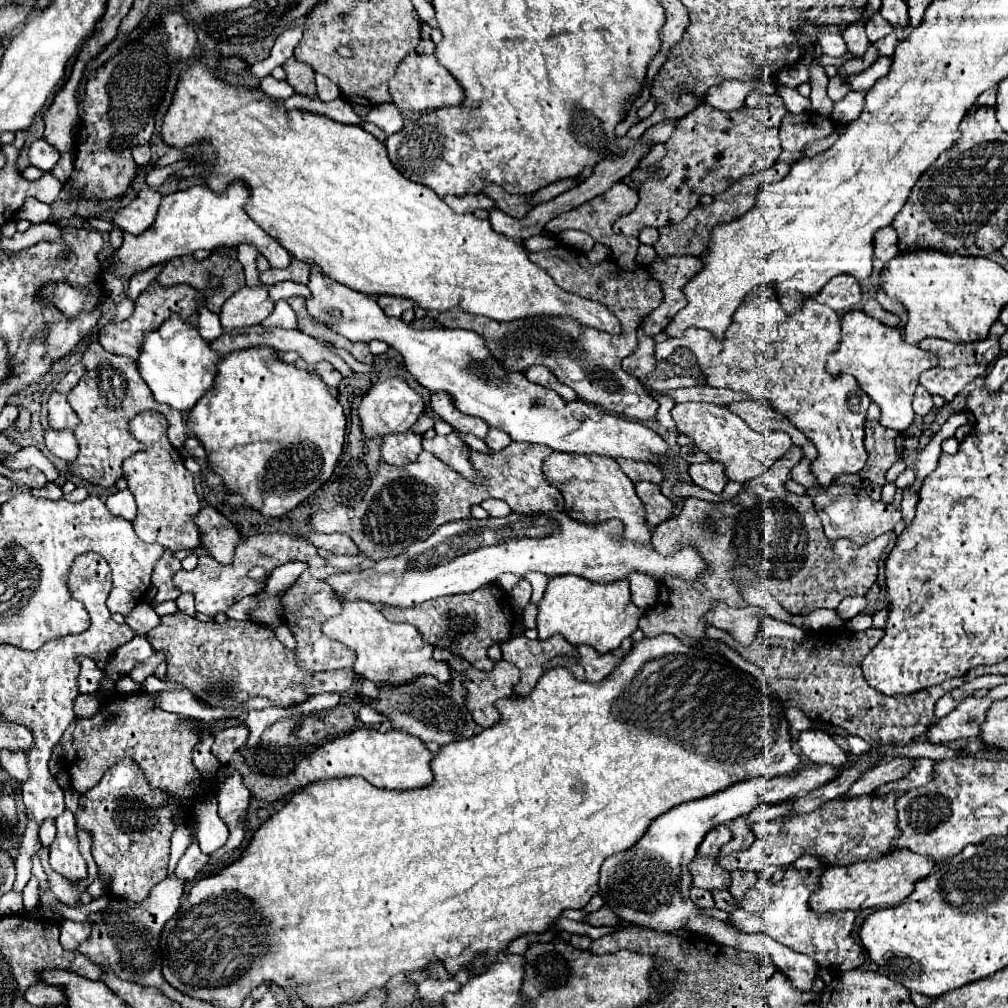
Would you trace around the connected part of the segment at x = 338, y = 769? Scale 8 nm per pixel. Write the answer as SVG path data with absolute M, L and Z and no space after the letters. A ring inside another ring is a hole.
M360 728L360 730L354 730L354 732L350 732L346 736L334 738L332 742L322 744L320 748L316 748L308 758L304 758L284 778L272 778L272 776L264 776L264 774L252 772L246 766L244 756L240 752L236 752L230 758L230 762L226 766L228 768L226 776L240 774L244 786L250 790L250 796L254 800L260 800L260 802L278 802L278 800L290 796L292 792L296 792L298 788L308 786L310 782L326 780L326 778L342 778L342 776L362 776L372 786L386 788L386 790L422 788L422 786L426 786L426 784L432 782L430 760L432 760L432 754L424 746L424 742L420 742L414 736L410 736L408 732L388 730L388 732L382 734L382 732L374 730L374 728Z

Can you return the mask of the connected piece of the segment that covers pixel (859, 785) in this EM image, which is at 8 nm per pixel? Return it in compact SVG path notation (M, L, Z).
M892 758L882 762L880 766L868 770L862 774L862 778L858 778L846 796L860 796L860 794L872 794L878 786L886 784L886 782L894 782L900 780L902 776L906 776L906 772L914 766L914 762L910 758Z

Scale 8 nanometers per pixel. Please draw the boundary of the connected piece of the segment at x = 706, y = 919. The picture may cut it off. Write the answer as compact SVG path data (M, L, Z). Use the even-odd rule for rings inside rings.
M802 766L800 774L794 778L754 778L738 782L724 792L718 792L718 796L706 796L702 800L692 800L686 804L680 804L678 808L672 808L666 812L666 816L660 816L650 824L650 832L634 844L634 848L628 848L626 852L618 852L614 856L608 856L600 868L600 896L604 898L604 906L608 906L622 922L650 928L658 932L674 932L674 930L686 930L700 936L706 936L710 942L726 944L738 950L746 950L752 954L760 954L772 960L772 964L796 986L798 990L812 992L814 988L814 976L818 972L818 966L810 956L804 956L800 952L794 952L766 934L742 934L736 928L732 928L726 922L720 922L704 910L700 910L690 900L690 888L692 888L692 876L688 870L688 864L694 860L698 852L698 844L718 824L726 824L738 816L750 814L760 804L780 804L786 802L790 796L806 796L808 792L824 786L834 776L838 776L838 768L834 766Z

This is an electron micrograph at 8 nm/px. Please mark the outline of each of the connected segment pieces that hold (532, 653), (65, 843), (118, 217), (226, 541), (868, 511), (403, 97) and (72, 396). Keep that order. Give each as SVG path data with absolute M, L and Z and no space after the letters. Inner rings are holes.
M560 634L548 640L528 640L526 636L516 636L504 642L502 658L520 668L520 684L514 688L514 694L520 698L530 696L544 672L544 664L556 656L578 658L576 648L572 644L566 644Z
M64 810L64 814L56 818L56 840L50 846L50 866L72 884L80 884L88 878L86 860L78 852L76 820L70 810Z
M154 188L142 190L128 206L114 214L114 224L130 234L142 234L156 220L160 200L162 196Z
M204 506L198 516L194 516L194 524L198 524L198 532L202 534L200 546L208 552L208 556L220 564L230 564L234 548L242 540L236 526L210 506Z
M814 486L810 490L806 490L806 496L810 496L814 500L814 508L822 520L824 532L828 540L838 540L838 538L848 538L856 544L868 544L870 540L874 540L876 536L890 532L900 520L902 520L902 512L898 508L894 508L892 504L884 504L884 502L874 502L864 490L858 490L854 486L830 486L830 488L820 488Z
M422 40L418 48L414 48L414 52L408 52L408 56L400 60L396 74L388 86L392 104L398 106L402 112L426 112L442 106L458 106L464 100L462 86L458 86L454 76L450 76L450 72L438 64L432 40Z
M100 342L88 344L82 356L82 364L86 374L68 394L68 404L74 408L80 420L74 428L78 456L68 464L68 470L72 476L78 476L94 486L112 488L116 480L123 477L122 462L144 448L128 428L130 420L136 416L136 410L174 412L174 408L166 408L166 404L154 404L154 396L150 396L150 388L146 388L146 382L140 378L134 360L106 352ZM88 410L92 410L90 418Z

